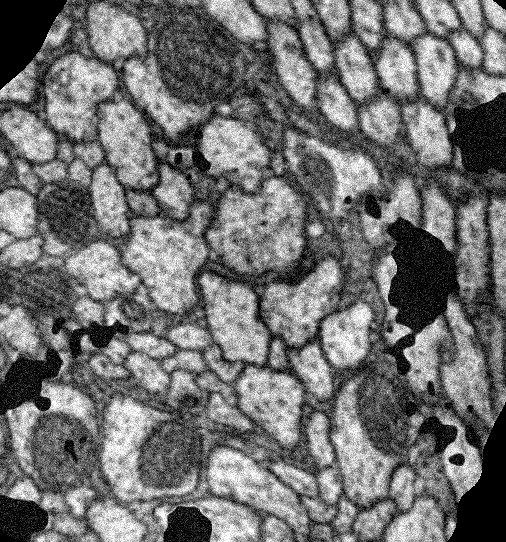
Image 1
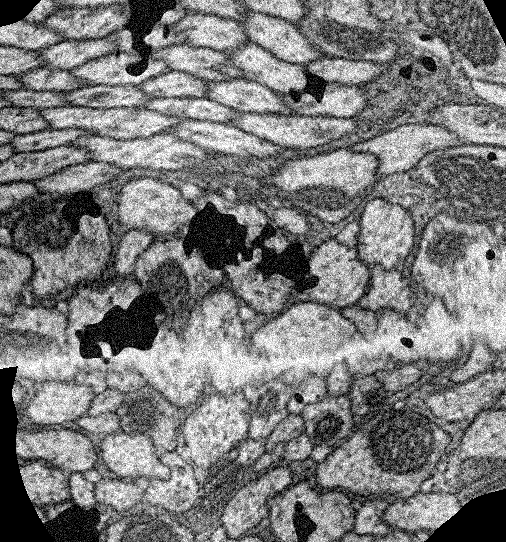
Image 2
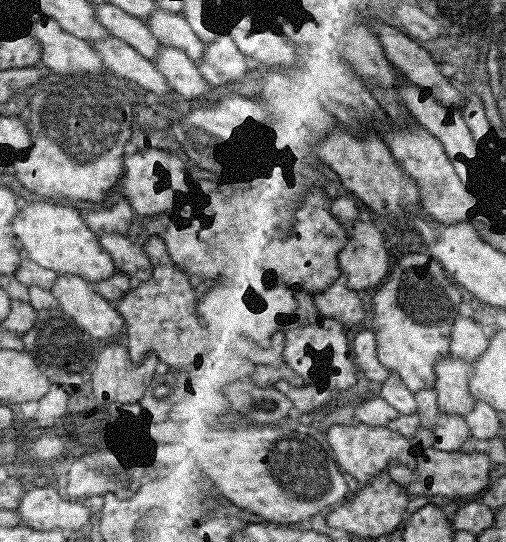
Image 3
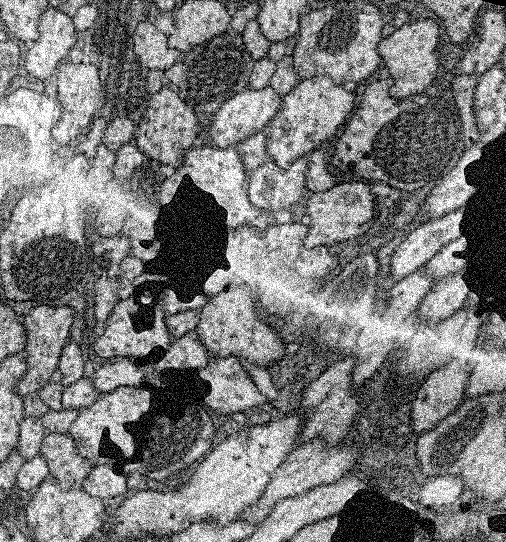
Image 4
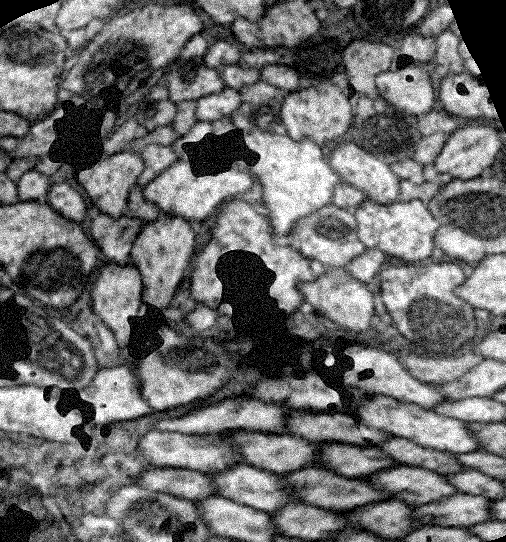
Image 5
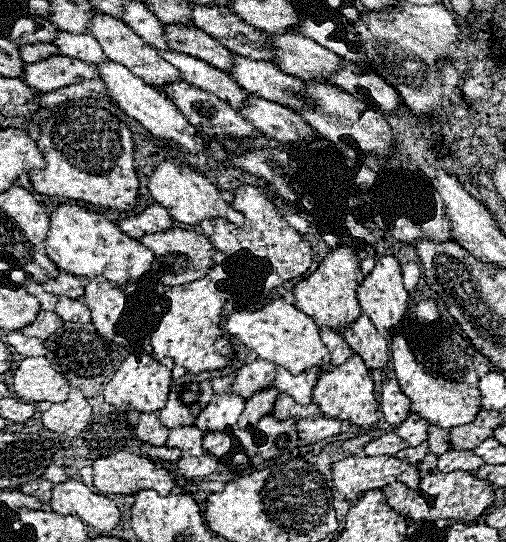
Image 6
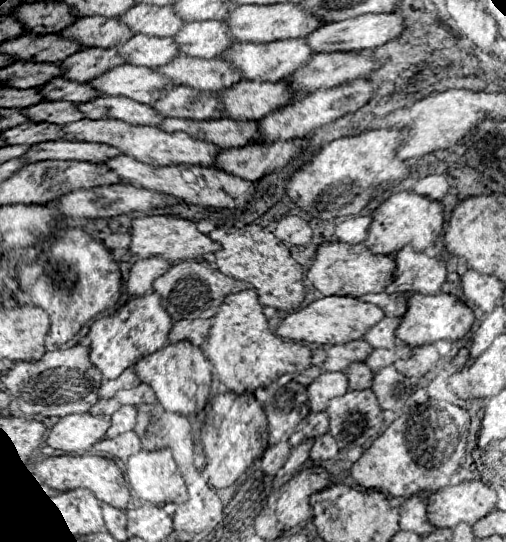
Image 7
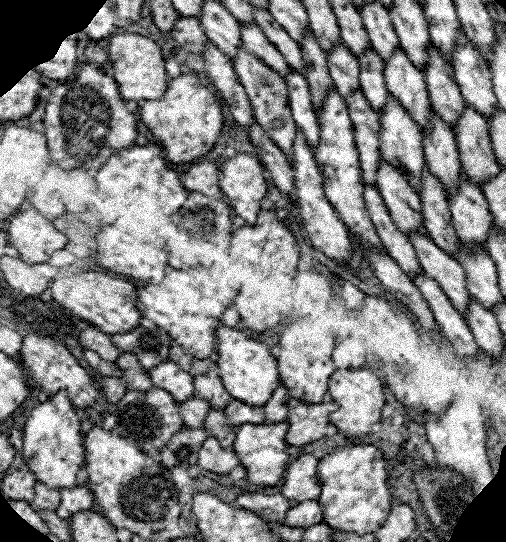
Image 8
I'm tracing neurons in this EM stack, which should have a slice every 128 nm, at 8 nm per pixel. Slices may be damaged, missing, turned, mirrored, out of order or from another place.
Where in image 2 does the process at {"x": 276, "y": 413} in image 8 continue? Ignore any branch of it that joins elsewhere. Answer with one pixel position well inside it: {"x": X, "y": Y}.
{"x": 366, "y": 322}

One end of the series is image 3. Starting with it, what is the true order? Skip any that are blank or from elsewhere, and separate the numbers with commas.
3, 1, 4, 6, 5, 2, 7, 8

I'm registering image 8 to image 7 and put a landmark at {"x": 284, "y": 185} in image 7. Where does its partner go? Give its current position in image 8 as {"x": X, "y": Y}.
{"x": 355, "y": 267}

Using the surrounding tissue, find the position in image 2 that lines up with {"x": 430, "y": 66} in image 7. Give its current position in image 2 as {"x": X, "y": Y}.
{"x": 429, "y": 106}

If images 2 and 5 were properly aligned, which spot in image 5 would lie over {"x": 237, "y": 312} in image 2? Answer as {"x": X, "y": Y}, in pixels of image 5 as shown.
{"x": 260, "y": 202}

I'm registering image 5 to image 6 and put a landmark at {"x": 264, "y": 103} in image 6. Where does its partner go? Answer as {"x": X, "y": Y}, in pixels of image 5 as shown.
{"x": 311, "y": 428}

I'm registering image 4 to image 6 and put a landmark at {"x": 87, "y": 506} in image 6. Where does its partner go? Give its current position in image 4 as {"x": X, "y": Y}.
{"x": 45, "y": 50}

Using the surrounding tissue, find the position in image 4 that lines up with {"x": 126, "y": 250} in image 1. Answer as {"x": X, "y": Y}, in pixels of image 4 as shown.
{"x": 206, "y": 144}

